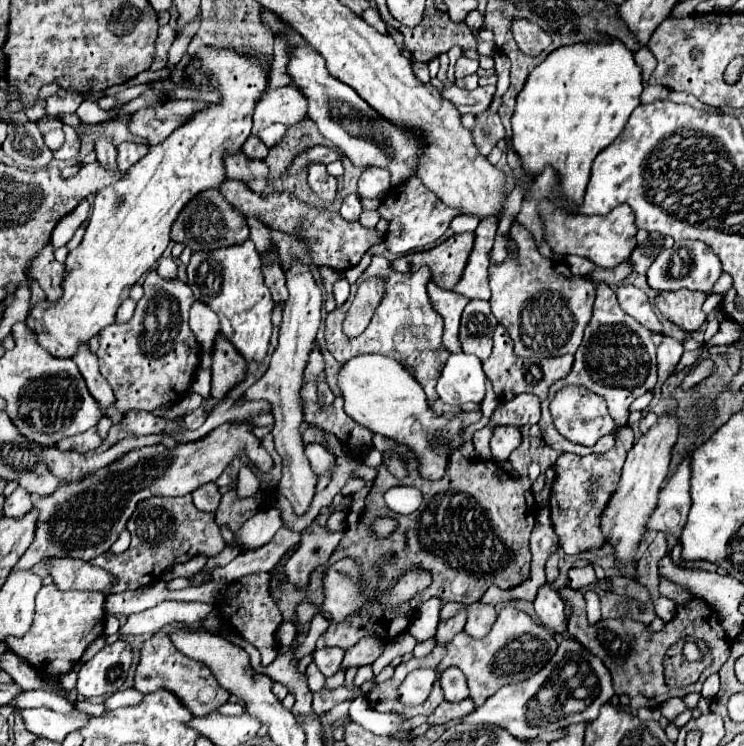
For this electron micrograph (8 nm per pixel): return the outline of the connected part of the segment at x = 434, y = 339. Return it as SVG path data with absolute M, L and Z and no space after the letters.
M372 256L370 266L358 278L356 286L372 276L386 276L386 296L382 298L380 308L374 312L370 326L358 338L348 338L342 332L342 322L346 316L346 310L352 304L352 296L350 296L344 306L336 308L334 312L330 312L326 316L324 338L326 338L328 350L340 364L346 364L350 358L360 356L360 354L384 354L384 356L394 358L422 384L422 388L428 396L428 402L434 404L438 400L434 386L436 386L438 374L442 370L442 362L446 362L450 352L444 350L444 346L442 346L442 318L438 318L438 312L430 306L430 298L426 294L430 270L426 266L422 266L420 270L416 270L412 274L400 274L396 270L390 270L390 262L384 256Z

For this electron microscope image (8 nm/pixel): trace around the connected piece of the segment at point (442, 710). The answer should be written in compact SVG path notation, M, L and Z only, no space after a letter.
M470 698L462 700L462 702L442 702L430 716L428 716L428 724L430 726L438 726L438 724L446 724L452 720L460 720L466 714L470 714L474 710L474 702L470 702Z

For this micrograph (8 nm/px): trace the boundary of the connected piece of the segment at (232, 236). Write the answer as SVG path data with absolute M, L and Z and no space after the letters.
M208 188L204 192L198 192L182 208L176 222L172 224L170 240L182 242L196 252L196 250L214 250L214 248L222 248L222 246L242 244L242 240L248 240L248 232L250 230L246 226L246 218L238 210L234 210L234 206L230 206L226 202L226 198L222 198L218 188Z

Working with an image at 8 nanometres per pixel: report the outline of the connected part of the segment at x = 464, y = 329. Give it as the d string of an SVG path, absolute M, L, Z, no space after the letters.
M482 300L468 302L460 322L462 352L474 354L480 360L486 360L492 354L492 334L496 324L498 322L490 312L488 302L482 302Z

